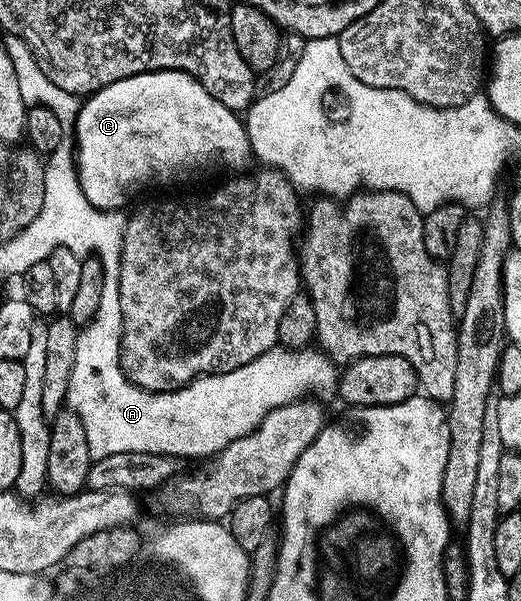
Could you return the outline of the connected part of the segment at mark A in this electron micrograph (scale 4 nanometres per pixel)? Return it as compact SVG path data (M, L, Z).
M104 343L78 344L80 355L75 354L74 363L80 363L80 359L88 359L88 363L84 363L84 367L74 367L76 375L70 375L66 403L71 410L78 413L86 429L86 445L93 460L110 457L114 453L154 453L171 455L177 461L200 458L203 460L226 449L226 445L238 441L238 437L249 435L274 409L305 398L315 383L318 390L324 391L331 383L333 386L338 379L338 371L332 360L319 350L316 352L312 351L313 349L289 349L277 345L254 361L242 365L239 371L223 371L221 375L201 375L185 387L177 387L175 391L147 391L128 379L128 374L120 365L119 345L108 343L108 351L100 351Z

